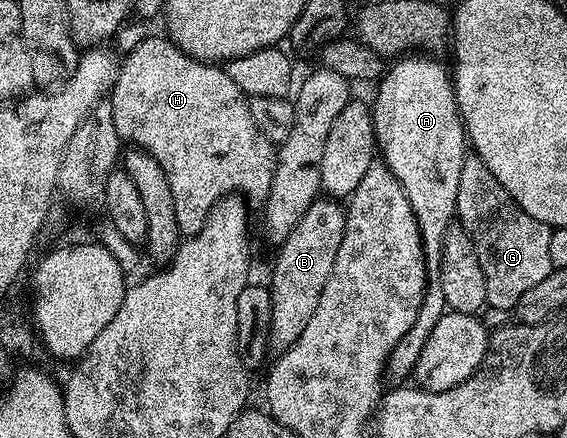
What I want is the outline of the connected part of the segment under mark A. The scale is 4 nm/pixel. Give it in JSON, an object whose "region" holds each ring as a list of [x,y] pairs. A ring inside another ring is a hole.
{"region":[[[402,55],[384,69],[384,75],[375,84],[377,97],[371,100],[371,111],[376,147],[385,151],[385,167],[399,178],[409,196],[423,242],[425,271],[433,277],[426,283],[417,315],[418,321],[424,322],[430,319],[429,308],[445,308],[441,282],[437,277],[443,238],[457,207],[459,170],[467,155],[467,133],[460,118],[457,97],[453,94],[452,79],[448,75],[445,77],[421,56],[424,55]]]}

